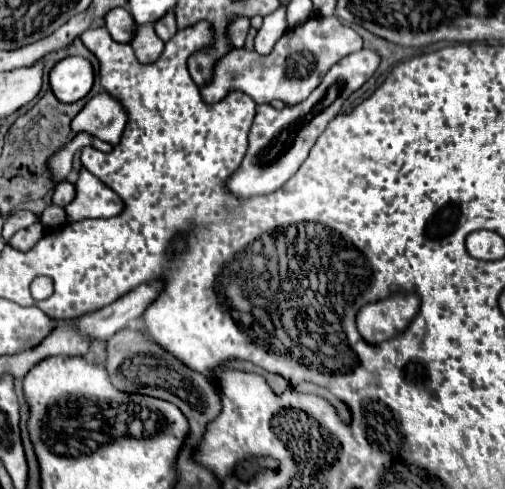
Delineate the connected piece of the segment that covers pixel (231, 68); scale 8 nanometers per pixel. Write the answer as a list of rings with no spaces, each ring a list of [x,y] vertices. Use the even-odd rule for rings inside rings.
[[[310,18],[308,22],[288,30],[274,46],[274,50],[268,56],[258,54],[256,50],[246,50],[246,48],[232,48],[230,54],[224,54],[220,62],[216,64],[212,72],[212,80],[200,88],[200,94],[206,102],[214,104],[222,100],[228,90],[244,90],[248,96],[254,98],[256,104],[272,102],[272,100],[282,100],[284,104],[298,104],[310,96],[310,92],[320,84],[320,76],[324,76],[342,56],[348,56],[352,52],[358,52],[362,48],[362,38],[358,32],[354,32],[350,26],[344,26],[338,18]]]

